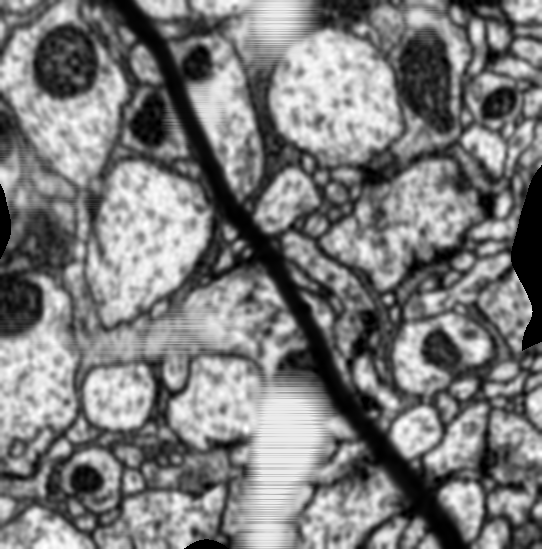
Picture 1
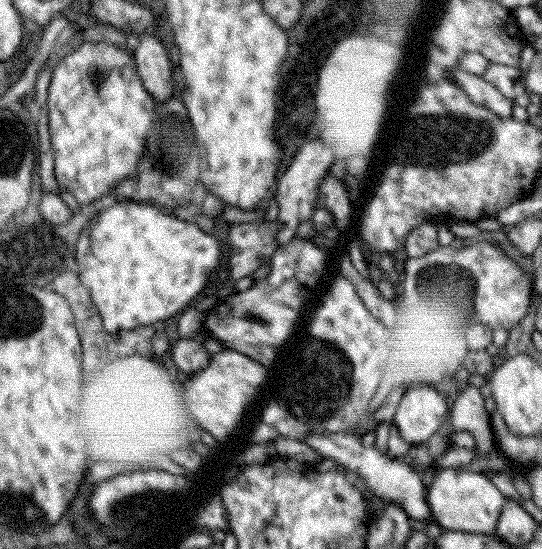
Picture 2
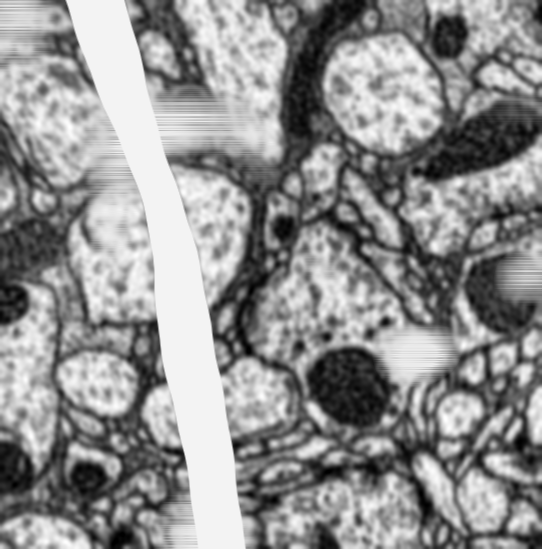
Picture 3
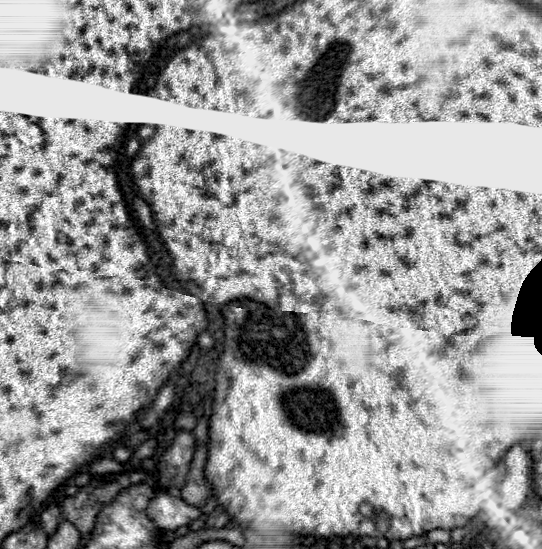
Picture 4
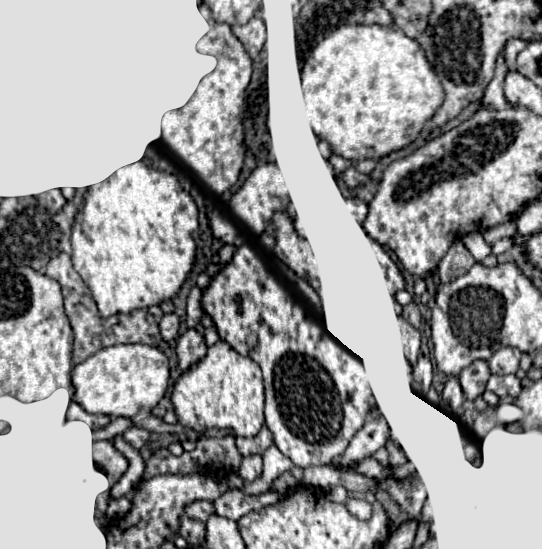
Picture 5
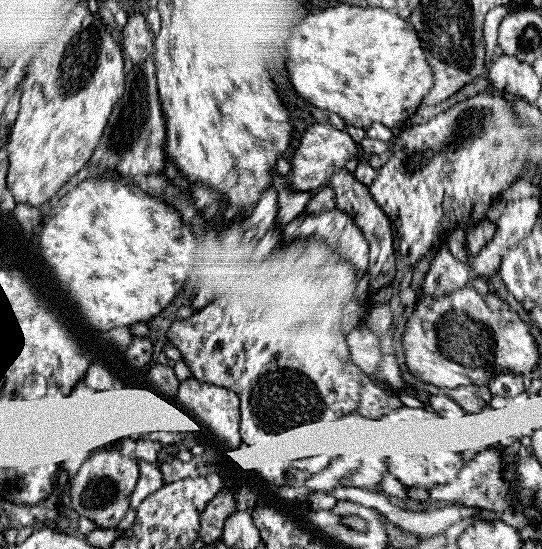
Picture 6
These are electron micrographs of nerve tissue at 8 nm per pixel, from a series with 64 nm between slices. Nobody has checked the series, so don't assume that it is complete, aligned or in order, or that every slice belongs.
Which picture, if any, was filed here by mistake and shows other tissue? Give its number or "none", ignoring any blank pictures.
4

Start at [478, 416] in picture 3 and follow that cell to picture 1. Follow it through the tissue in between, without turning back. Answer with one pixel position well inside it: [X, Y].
[414, 434]

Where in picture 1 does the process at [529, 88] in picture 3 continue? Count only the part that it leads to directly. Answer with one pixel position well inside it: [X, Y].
[491, 151]

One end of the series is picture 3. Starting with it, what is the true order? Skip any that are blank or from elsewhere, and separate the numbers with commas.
3, 2, 5, 6, 1

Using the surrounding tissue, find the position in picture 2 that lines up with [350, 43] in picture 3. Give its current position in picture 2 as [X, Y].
[370, 47]

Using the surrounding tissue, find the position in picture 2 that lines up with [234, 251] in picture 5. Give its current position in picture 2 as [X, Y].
[255, 279]

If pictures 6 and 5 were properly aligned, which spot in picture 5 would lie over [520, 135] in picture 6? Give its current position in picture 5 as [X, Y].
[534, 151]

